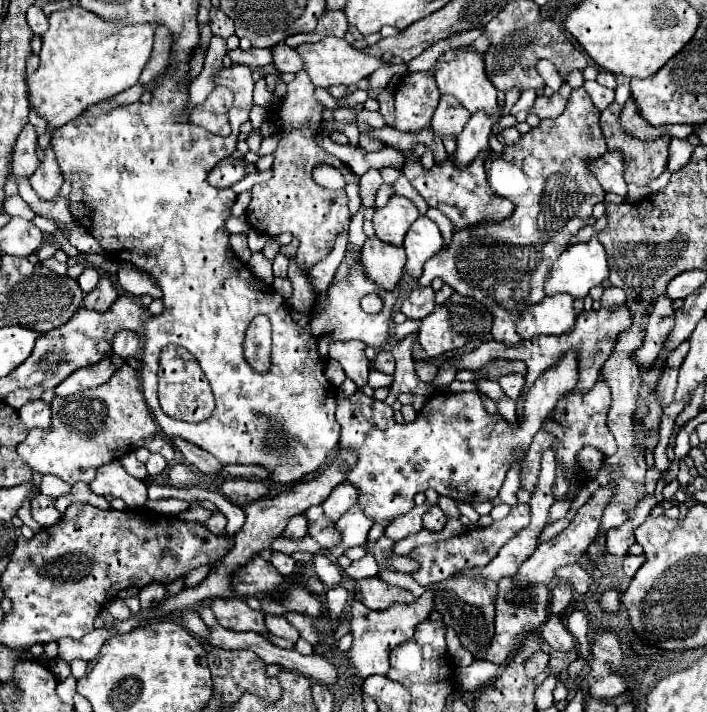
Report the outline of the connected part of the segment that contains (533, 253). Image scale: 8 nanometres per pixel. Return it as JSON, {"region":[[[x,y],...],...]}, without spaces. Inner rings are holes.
{"region":[[[583,87],[573,89],[565,111],[557,119],[541,121],[535,129],[531,129],[527,135],[521,137],[519,145],[507,147],[505,155],[491,153],[485,159],[489,187],[497,195],[513,201],[515,209],[511,217],[507,217],[507,221],[487,221],[487,225],[475,225],[475,229],[453,229],[451,243],[445,249],[441,249],[437,257],[431,257],[425,263],[423,275],[419,277],[419,285],[423,287],[431,285],[435,277],[441,277],[443,283],[451,285],[457,293],[465,297],[473,297],[479,303],[487,305],[487,309],[493,315],[491,335],[495,341],[503,345],[515,347],[523,343],[523,337],[519,337],[519,333],[515,331],[515,321],[521,317],[523,309],[543,301],[545,297],[543,285],[545,285],[547,275],[551,273],[551,265],[565,251],[571,237],[575,237],[577,231],[587,225],[593,205],[603,201],[603,195],[605,195],[603,187],[599,185],[599,181],[595,181],[595,177],[591,177],[591,173],[587,173],[587,159],[593,161],[595,155],[603,155],[607,151],[605,139],[601,135],[600,113],[599,109],[591,103]],[[503,159],[517,165],[517,169],[521,169],[523,177],[527,179],[523,181],[525,185],[519,189],[513,189],[511,195],[503,195]]]}

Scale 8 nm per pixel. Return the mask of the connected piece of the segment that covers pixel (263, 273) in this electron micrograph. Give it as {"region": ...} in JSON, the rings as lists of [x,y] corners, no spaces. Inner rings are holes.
{"region":[[[263,253],[253,255],[251,261],[247,263],[247,267],[251,269],[251,273],[253,273],[257,279],[261,279],[261,281],[267,283],[267,285],[271,285],[273,273],[271,273],[271,265],[269,265],[269,261],[263,257]]]}

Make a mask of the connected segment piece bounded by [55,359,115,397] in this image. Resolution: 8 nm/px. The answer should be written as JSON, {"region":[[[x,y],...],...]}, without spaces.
{"region":[[[103,359],[93,367],[79,369],[75,373],[71,373],[71,377],[67,377],[67,381],[63,381],[63,385],[59,385],[59,389],[55,389],[55,395],[57,397],[71,397],[83,389],[99,387],[99,385],[109,381],[113,371],[115,369],[111,365],[111,359]]]}

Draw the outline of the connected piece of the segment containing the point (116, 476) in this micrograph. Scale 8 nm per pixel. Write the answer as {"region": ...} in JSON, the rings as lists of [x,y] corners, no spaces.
{"region":[[[111,461],[97,471],[97,477],[89,483],[95,495],[115,495],[121,497],[129,509],[143,507],[147,501],[147,485],[131,477],[119,461]]]}

